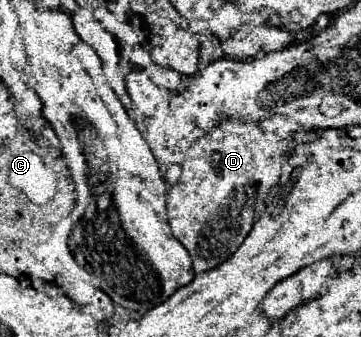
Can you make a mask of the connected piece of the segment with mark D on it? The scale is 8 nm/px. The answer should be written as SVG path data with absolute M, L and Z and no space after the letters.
M243 120L219 122L209 134L197 138L189 146L183 162L183 176L177 184L169 188L167 212L173 236L185 246L185 250L189 250L195 274L219 266L229 256L233 256L233 252L241 246L243 238L253 226L253 212L257 202L267 196L267 192L277 184L281 176L281 164L283 164L281 144L269 142L255 122Z

